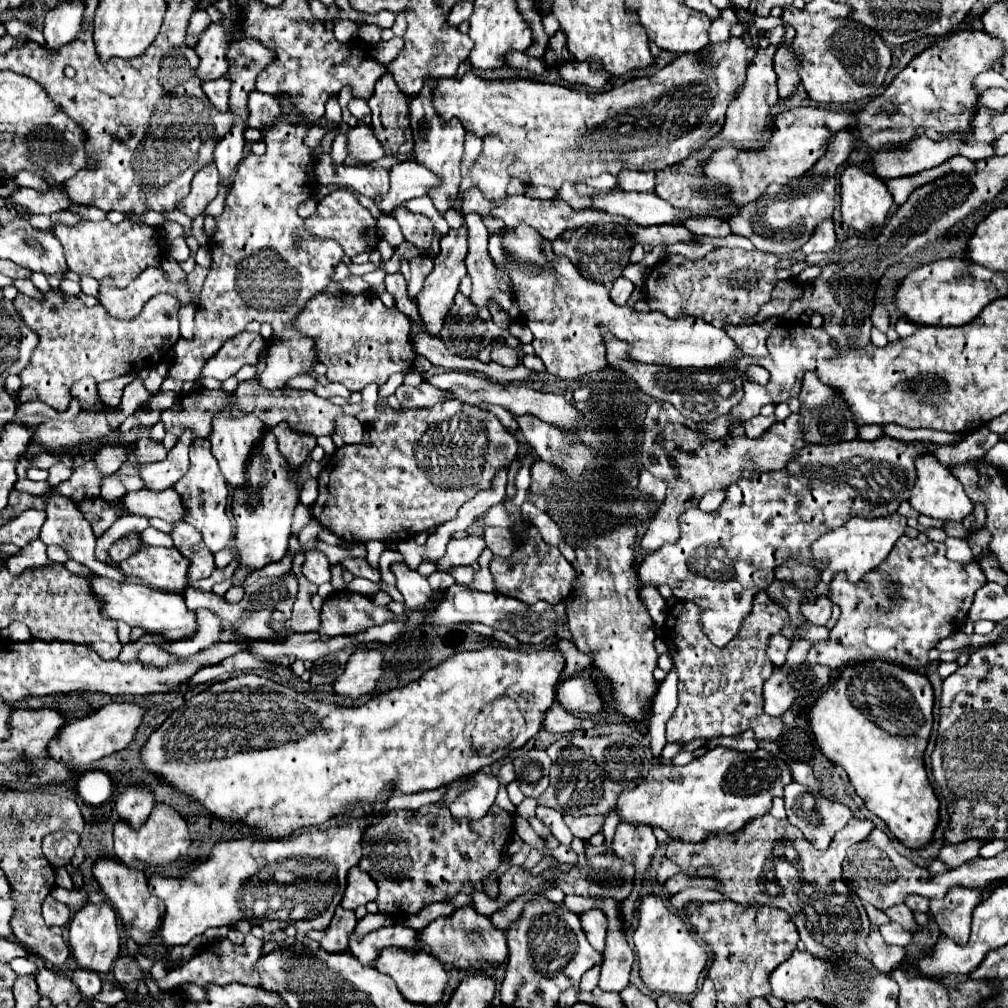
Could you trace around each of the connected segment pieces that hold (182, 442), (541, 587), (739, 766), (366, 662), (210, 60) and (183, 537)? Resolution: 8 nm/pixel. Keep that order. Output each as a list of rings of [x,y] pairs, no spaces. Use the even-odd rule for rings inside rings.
[[[183,429],[175,447],[167,453],[165,461],[159,463],[149,463],[141,469],[143,481],[147,483],[147,489],[151,491],[163,491],[173,487],[189,469],[189,449],[197,437],[193,431]]]
[[[529,527],[527,541],[521,543],[511,557],[507,557],[507,559],[493,557],[493,561],[489,563],[489,569],[497,581],[499,593],[521,599],[523,603],[529,603],[529,605],[533,605],[537,601],[557,603],[561,599],[567,599],[573,591],[573,581],[575,581],[573,565],[559,553],[557,547],[545,545],[535,527]],[[531,545],[539,545],[539,551],[531,551]]]
[[[715,747],[687,765],[665,763],[653,767],[641,785],[617,797],[615,811],[623,823],[661,827],[671,839],[683,843],[699,843],[711,835],[729,835],[739,831],[749,819],[765,815],[771,799],[783,795],[783,785],[793,781],[785,759],[785,753],[769,755],[763,749],[737,753]]]
[[[379,649],[355,651],[349,657],[343,675],[335,681],[333,691],[351,697],[373,693],[377,681],[381,679],[381,673],[383,673],[383,655]]]
[[[225,17],[219,23],[211,23],[205,35],[201,35],[195,51],[201,57],[197,75],[203,81],[219,79],[227,73],[227,49],[231,43],[231,37],[227,35],[227,29],[231,27],[231,21]]]
[[[173,523],[171,537],[181,555],[185,555],[191,561],[187,571],[187,583],[207,579],[215,569],[215,561],[213,553],[205,547],[201,539],[201,533],[195,531],[195,527],[189,527],[187,523]]]

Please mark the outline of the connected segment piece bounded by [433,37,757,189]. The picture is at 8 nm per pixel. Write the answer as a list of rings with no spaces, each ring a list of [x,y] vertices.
[[[731,37],[725,43],[717,43],[717,45],[709,45],[707,51],[701,53],[683,53],[679,55],[675,61],[671,61],[669,65],[665,65],[661,71],[657,71],[651,77],[641,77],[641,79],[631,79],[619,87],[613,87],[609,91],[587,91],[585,89],[567,89],[563,85],[549,85],[549,83],[539,83],[539,81],[531,81],[531,79],[497,79],[497,81],[487,81],[477,77],[475,73],[467,71],[461,79],[437,79],[437,87],[435,87],[435,107],[437,113],[441,115],[443,121],[449,121],[453,117],[461,119],[461,123],[465,125],[465,129],[473,131],[477,137],[485,137],[485,135],[497,135],[501,137],[515,153],[517,157],[517,167],[515,167],[515,175],[525,183],[525,185],[547,185],[551,189],[559,189],[561,183],[565,181],[585,181],[589,177],[599,177],[601,173],[611,173],[613,177],[617,177],[623,169],[635,169],[635,171],[659,171],[665,169],[669,165],[675,165],[679,161],[683,161],[691,151],[701,147],[701,141],[711,139],[713,135],[717,135],[725,123],[725,111],[729,107],[729,103],[735,101],[735,93],[741,89],[741,83],[745,83],[747,77],[747,67],[755,57],[755,47],[745,47],[741,39]]]

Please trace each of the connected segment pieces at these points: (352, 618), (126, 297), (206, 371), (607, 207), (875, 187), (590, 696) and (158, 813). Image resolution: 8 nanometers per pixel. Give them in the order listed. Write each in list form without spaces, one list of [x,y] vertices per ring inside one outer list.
[[[335,593],[325,599],[321,609],[321,629],[319,633],[335,635],[353,635],[365,631],[377,623],[395,619],[387,607],[377,607],[369,597],[357,593]]]
[[[147,267],[137,281],[133,281],[129,287],[117,287],[111,277],[105,277],[99,281],[99,301],[107,309],[107,313],[121,321],[135,319],[143,305],[159,293],[175,295],[181,303],[181,307],[191,303],[189,297],[189,283],[173,283],[167,273],[161,267]]]
[[[243,331],[243,333],[235,335],[233,339],[225,341],[223,347],[203,365],[199,379],[205,379],[205,377],[213,377],[219,381],[229,379],[245,363],[257,363],[257,357],[259,357],[259,351],[263,349],[263,345],[265,345],[265,341],[261,339],[259,333]]]
[[[585,183],[575,185],[579,195],[587,195],[593,201],[593,209],[605,211],[609,215],[623,215],[637,225],[665,225],[673,221],[685,221],[695,217],[689,211],[677,211],[667,201],[659,199],[655,193],[625,193],[625,191],[597,191]]]
[[[849,165],[841,173],[841,215],[843,215],[843,221],[851,229],[867,233],[867,231],[881,227],[893,205],[895,205],[895,201],[893,201],[893,195],[889,193],[887,185],[883,181],[879,181],[877,177],[869,175],[867,171],[863,171],[861,167]]]
[[[575,675],[569,679],[563,679],[557,685],[557,701],[567,711],[573,711],[575,715],[595,715],[601,713],[601,699],[595,689],[595,683],[589,675]]]
[[[155,805],[141,829],[131,829],[127,823],[117,821],[113,827],[113,835],[115,835],[115,855],[127,867],[141,871],[147,867],[159,867],[179,861],[183,855],[187,855],[187,849],[191,845],[187,823],[181,819],[181,815],[175,809],[167,805]]]

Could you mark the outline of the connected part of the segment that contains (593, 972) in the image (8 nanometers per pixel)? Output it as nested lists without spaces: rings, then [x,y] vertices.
[[[602,963],[596,964],[589,969],[581,978],[580,989],[584,991],[592,991],[598,986]]]

